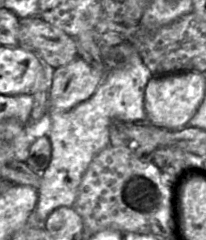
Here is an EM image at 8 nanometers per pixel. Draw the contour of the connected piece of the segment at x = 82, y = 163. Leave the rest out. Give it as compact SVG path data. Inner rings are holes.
M135 54L131 63L122 69L109 70L97 91L89 99L79 103L75 107L64 112L52 112L42 117L35 123L35 137L47 135L51 142L51 160L42 174L41 183L38 188L38 203L35 208L37 218L45 222L48 216L59 207L73 207L83 176L95 156L110 145L110 123L114 119L123 122L143 122L147 120L145 110L145 92L149 81L156 76L144 62L139 54Z

